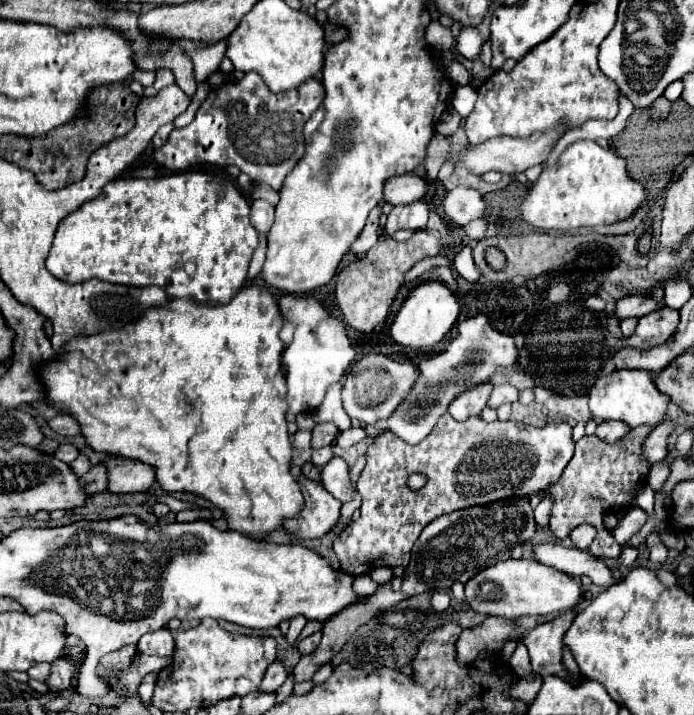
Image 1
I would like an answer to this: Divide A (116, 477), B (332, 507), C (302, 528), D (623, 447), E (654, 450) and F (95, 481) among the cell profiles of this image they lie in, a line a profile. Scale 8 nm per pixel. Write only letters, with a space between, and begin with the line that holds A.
A
B C
D
E
F

